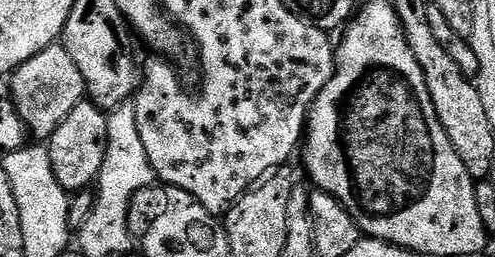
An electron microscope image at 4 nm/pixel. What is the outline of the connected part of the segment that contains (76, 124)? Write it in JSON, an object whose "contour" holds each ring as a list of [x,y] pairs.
{"contour":[[[84,101],[73,105],[69,117],[57,125],[57,129],[46,144],[49,161],[53,161],[53,174],[69,193],[86,191],[98,180],[101,165],[105,165],[105,153],[109,145],[108,112],[96,103]]]}

